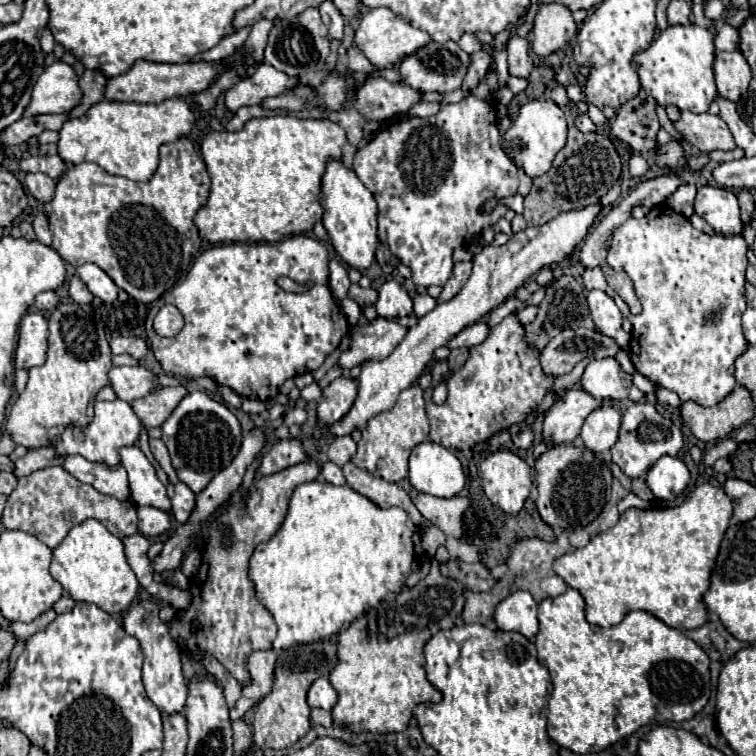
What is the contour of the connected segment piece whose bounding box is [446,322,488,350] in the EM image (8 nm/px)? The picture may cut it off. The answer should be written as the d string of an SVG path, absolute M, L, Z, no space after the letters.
M476 322L472 326L466 326L462 332L458 332L446 346L452 350L452 348L460 348L460 346L476 346L476 344L482 344L484 338L488 336L488 326L484 322Z

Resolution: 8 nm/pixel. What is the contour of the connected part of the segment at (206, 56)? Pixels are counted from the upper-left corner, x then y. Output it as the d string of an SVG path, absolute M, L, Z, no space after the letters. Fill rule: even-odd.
M244 28L244 30L236 32L236 34L226 36L224 40L220 40L220 42L218 42L214 48L210 48L208 52L196 54L196 56L192 58L192 62L202 62L202 60L204 60L204 62L218 62L218 60L224 60L224 58L232 56L232 54L236 52L236 48L244 44L248 32L250 32L250 28Z

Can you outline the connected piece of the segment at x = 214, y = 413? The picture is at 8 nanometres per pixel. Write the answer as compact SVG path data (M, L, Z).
M194 390L182 398L170 418L162 424L162 440L170 452L176 476L198 494L220 470L224 470L234 460L242 444L242 432L238 418L222 402L214 400L202 390Z

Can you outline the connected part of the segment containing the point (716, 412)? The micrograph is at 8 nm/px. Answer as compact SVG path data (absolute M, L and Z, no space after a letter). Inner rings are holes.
M736 386L716 406L704 408L696 402L684 402L680 414L698 440L716 442L728 438L732 430L740 428L754 416L754 402L746 388Z

